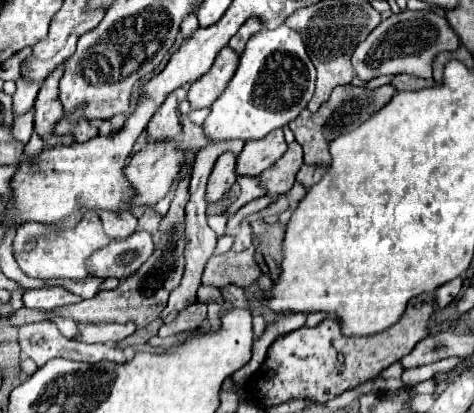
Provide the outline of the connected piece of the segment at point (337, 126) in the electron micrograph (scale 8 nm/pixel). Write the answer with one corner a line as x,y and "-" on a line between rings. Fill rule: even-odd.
344,84
344,86
334,88
330,100
326,100
326,104
322,104
318,108
318,112
312,114
308,110
302,110
288,126
294,132
296,142
302,144
302,148
304,148
304,164
308,164
308,166
330,166
328,144
334,138
338,138
340,134
354,130
354,122
362,124
362,120
366,120
370,116
370,108
372,108
372,112
376,112
378,108
382,108
388,102
388,98
392,94
394,94
394,90
390,86
376,92
376,90
366,90
364,86

